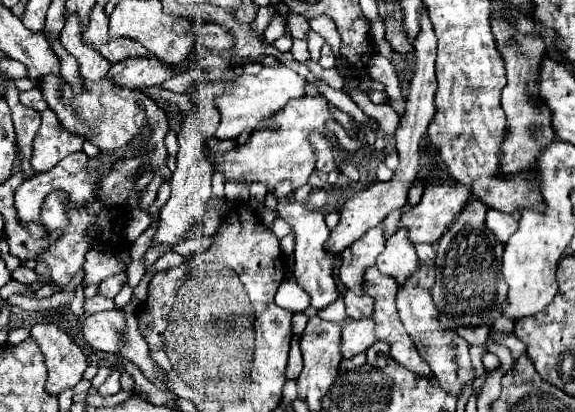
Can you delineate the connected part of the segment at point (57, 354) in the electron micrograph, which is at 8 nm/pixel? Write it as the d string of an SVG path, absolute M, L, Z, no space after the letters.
M36 324L30 330L30 336L42 348L46 366L48 366L48 382L46 390L50 394L60 394L66 388L72 388L82 380L86 370L86 356L82 348L56 324Z

